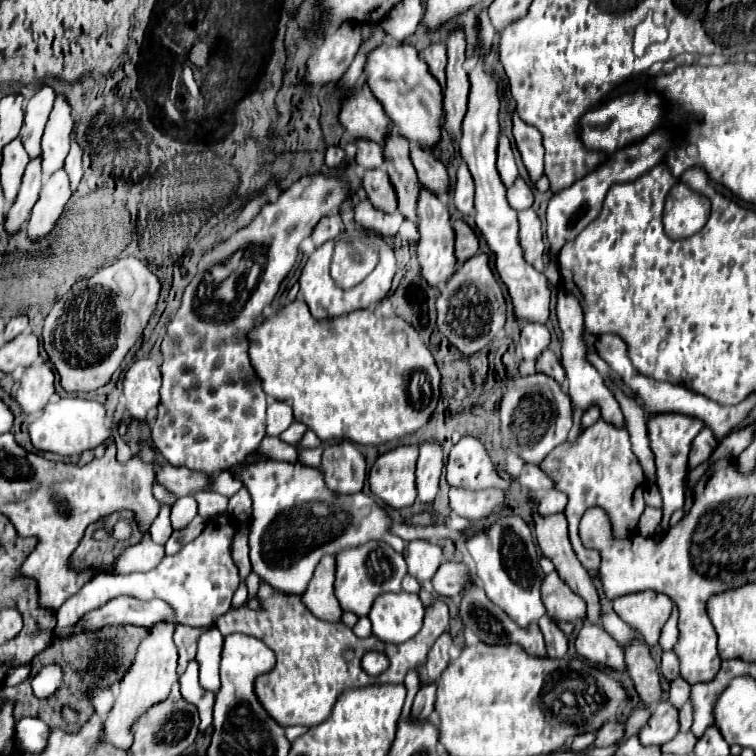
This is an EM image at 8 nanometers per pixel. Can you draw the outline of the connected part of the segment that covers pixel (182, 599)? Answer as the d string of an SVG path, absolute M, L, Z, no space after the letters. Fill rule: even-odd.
M217 515L207 521L207 527L197 539L187 543L181 549L181 553L173 557L165 557L157 565L157 569L147 573L129 573L129 575L97 575L79 593L69 597L65 605L59 607L54 637L74 636L77 623L85 613L105 605L109 599L119 595L131 595L137 599L153 599L153 597L163 599L173 609L175 621L179 625L189 625L189 627L215 625L215 621L231 609L231 597L241 583L229 549L231 539L235 535L235 527L237 523L231 515Z

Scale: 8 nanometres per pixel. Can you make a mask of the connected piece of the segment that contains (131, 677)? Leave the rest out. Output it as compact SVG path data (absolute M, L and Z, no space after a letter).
M161 621L161 625L153 625L149 627L149 635L139 643L139 649L135 653L135 659L129 667L129 671L123 675L123 679L119 681L119 697L113 705L113 709L109 711L105 725L103 725L103 739L113 743L115 747L121 749L129 749L133 735L129 731L129 727L133 725L133 721L145 713L151 705L163 701L169 691L171 685L177 681L177 647L173 643L173 633L175 633L175 625L169 621Z

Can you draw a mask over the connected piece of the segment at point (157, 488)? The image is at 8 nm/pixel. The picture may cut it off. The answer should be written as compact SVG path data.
M154 481L153 484L153 495L161 503L172 506L177 498L172 493L168 492L162 485Z

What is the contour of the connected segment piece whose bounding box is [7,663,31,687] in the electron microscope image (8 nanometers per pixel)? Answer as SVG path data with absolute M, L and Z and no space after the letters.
M27 663L25 667L17 667L17 669L13 669L13 671L9 673L9 677L7 677L7 685L9 685L9 687L19 685L21 681L25 681L25 679L29 677L29 673L31 673L31 663Z

